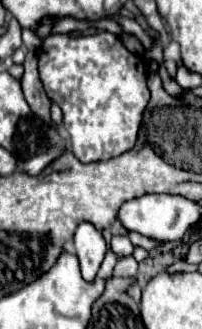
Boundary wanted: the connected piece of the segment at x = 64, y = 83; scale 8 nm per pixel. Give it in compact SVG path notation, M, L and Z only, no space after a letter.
M101 31L97 35L71 37L69 33L49 35L37 51L39 77L45 93L63 109L63 125L71 135L71 151L81 163L107 161L129 151L137 141L143 111L149 103L147 89L147 61L125 49L119 35Z

